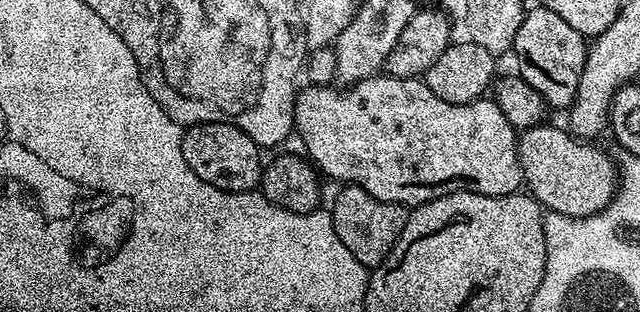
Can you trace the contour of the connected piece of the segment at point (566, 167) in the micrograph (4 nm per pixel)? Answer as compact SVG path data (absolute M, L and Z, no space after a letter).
M540 124L518 135L519 163L526 189L544 211L584 218L601 212L615 197L617 162L594 141L575 137L570 129Z

